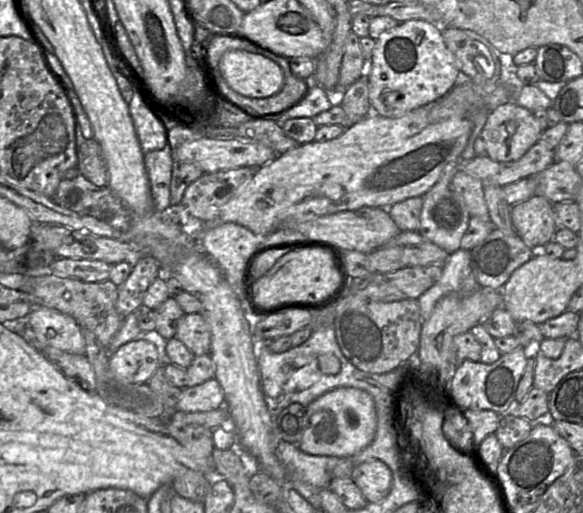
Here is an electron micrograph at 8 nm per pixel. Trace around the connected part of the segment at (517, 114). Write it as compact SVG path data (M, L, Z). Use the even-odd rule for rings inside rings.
M508 102L491 111L480 133L486 145L486 156L496 162L511 162L520 159L542 134L533 112L516 102Z

